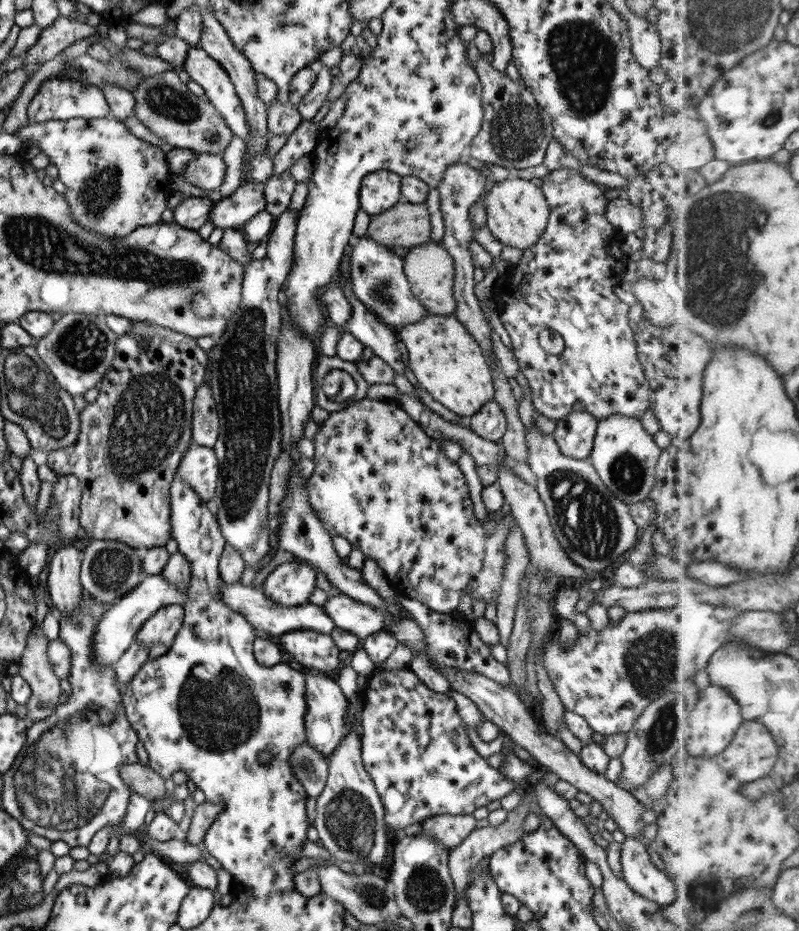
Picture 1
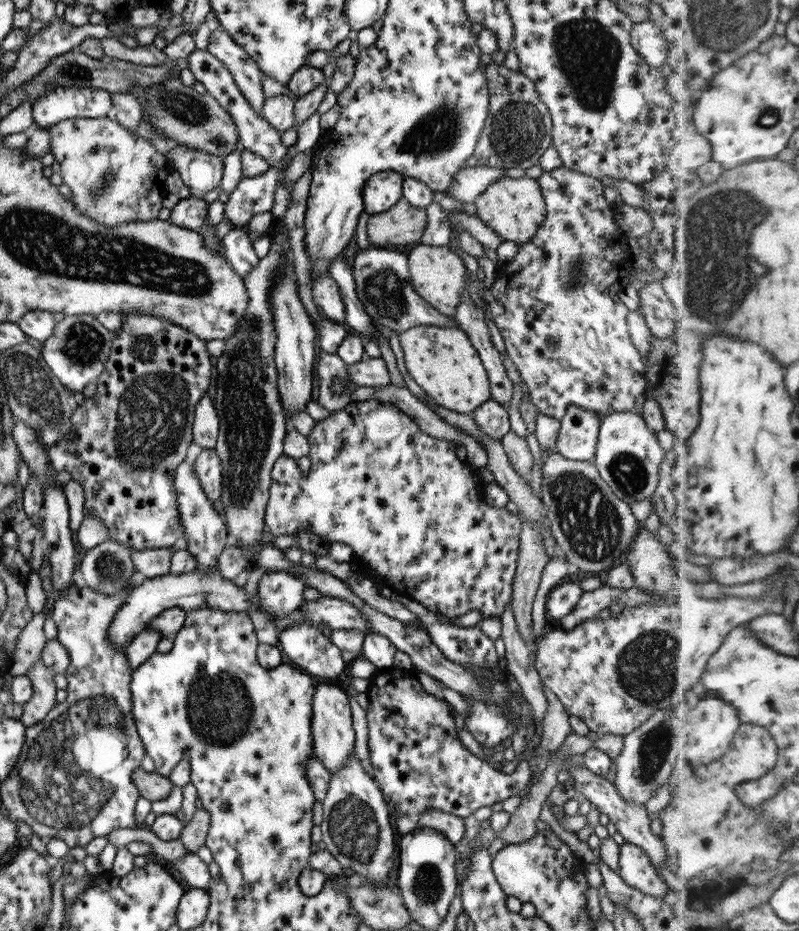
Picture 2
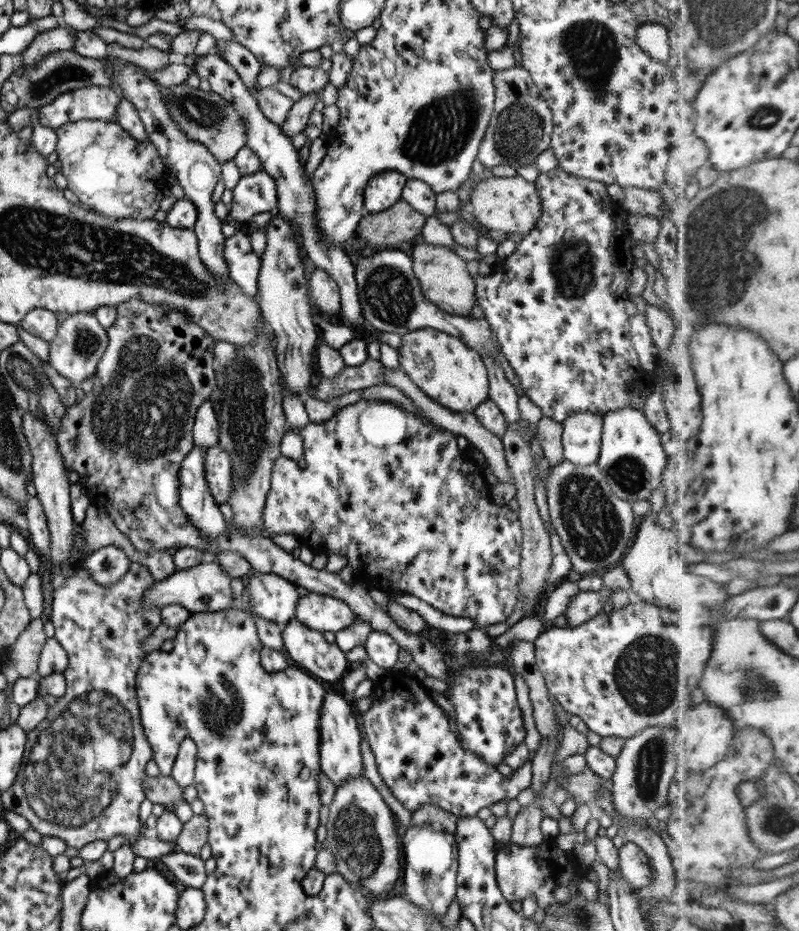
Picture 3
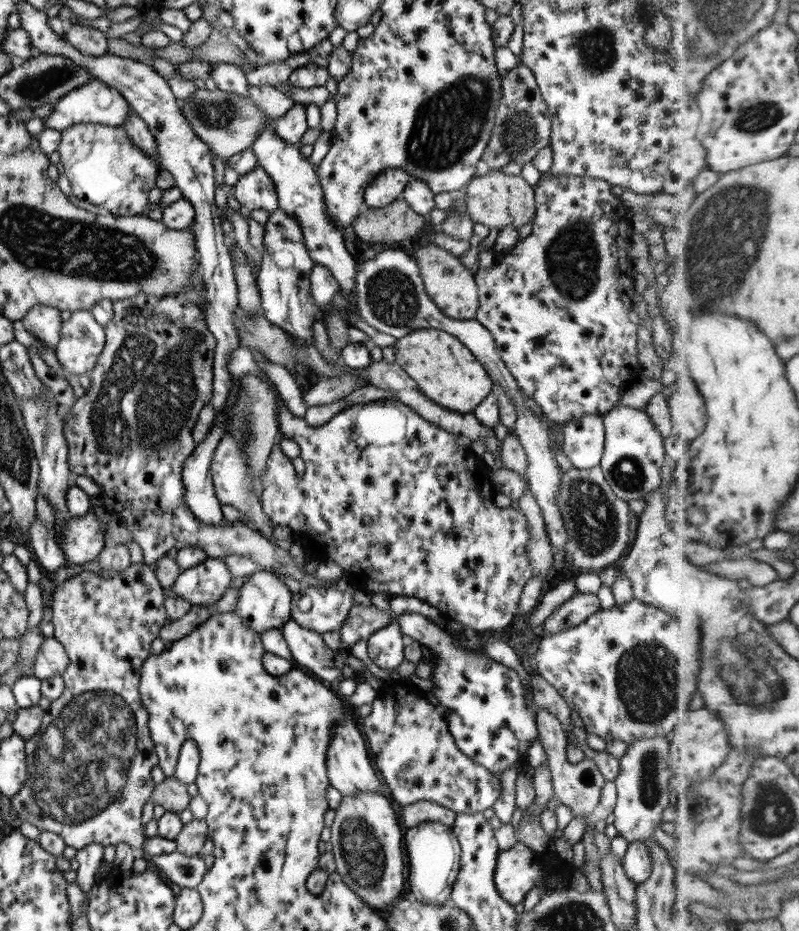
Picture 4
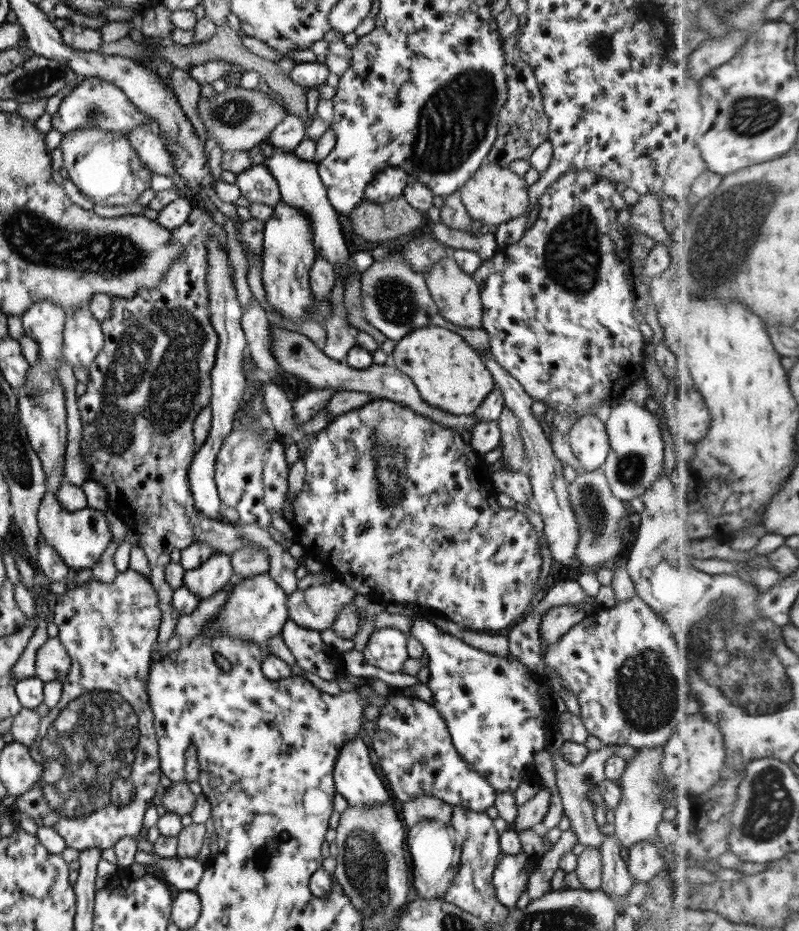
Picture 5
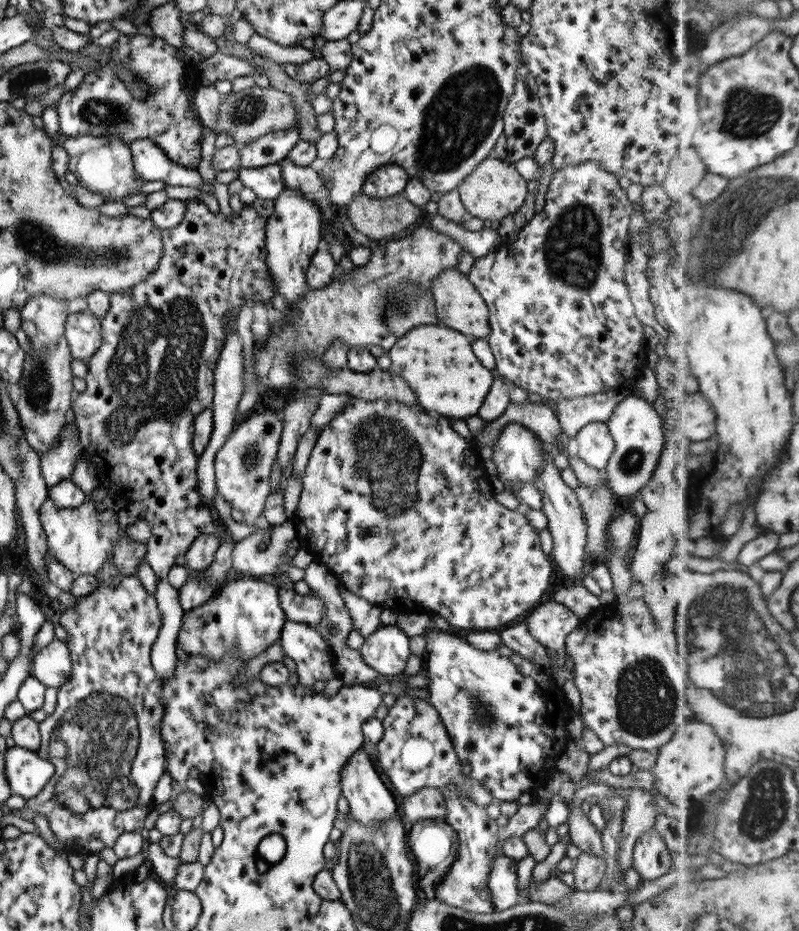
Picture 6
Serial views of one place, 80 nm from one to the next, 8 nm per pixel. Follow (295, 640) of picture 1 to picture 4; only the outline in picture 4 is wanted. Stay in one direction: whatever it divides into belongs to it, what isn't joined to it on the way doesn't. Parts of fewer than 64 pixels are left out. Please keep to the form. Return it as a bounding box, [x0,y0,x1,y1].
[280,619,345,683]

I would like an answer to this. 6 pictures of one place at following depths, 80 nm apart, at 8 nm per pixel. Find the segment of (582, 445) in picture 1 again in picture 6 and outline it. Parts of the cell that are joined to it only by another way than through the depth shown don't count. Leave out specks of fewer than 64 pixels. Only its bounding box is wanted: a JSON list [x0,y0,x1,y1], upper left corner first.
[574,422,613,470]

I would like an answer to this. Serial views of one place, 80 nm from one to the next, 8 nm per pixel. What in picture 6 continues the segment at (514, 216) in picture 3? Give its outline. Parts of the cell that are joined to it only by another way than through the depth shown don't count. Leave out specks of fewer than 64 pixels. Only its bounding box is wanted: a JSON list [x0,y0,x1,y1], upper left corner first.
[455,156,528,225]

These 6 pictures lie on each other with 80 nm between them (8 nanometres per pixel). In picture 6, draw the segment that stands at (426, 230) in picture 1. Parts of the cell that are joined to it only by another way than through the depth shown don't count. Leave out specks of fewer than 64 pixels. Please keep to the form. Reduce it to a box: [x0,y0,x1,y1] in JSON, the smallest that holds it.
[347,193,421,240]

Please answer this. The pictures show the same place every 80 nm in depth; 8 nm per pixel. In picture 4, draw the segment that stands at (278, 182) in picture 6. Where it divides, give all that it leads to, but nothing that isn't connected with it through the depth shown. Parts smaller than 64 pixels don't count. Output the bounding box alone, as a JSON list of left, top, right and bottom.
[232,166,278,215]

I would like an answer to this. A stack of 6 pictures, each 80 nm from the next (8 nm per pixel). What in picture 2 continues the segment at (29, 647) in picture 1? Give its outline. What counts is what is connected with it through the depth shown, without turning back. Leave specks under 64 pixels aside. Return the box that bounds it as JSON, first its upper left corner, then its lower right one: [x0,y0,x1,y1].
[18,658,55,726]

